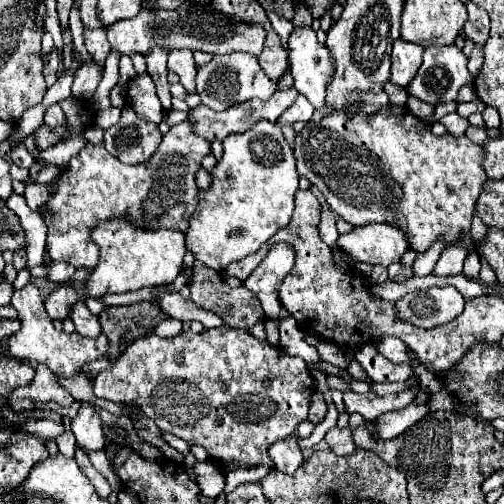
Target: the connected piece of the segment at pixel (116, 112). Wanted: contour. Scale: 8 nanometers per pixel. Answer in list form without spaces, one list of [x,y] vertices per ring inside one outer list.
[[[110,106],[108,109],[100,110],[95,117],[95,124],[104,130],[114,126],[121,116],[121,109]]]

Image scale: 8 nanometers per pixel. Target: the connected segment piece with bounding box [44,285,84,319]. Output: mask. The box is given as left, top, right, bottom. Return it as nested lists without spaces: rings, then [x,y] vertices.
[[[62,285],[62,287],[58,287],[56,291],[52,291],[48,297],[46,297],[46,301],[44,301],[44,307],[46,307],[46,311],[48,311],[48,317],[50,319],[66,319],[68,315],[68,307],[70,307],[70,303],[76,303],[76,301],[84,301],[74,289],[70,289],[70,287],[66,287],[66,285]]]

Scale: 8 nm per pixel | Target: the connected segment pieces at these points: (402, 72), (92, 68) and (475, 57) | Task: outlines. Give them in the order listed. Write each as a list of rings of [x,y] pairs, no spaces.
[[[398,39],[394,43],[394,49],[390,55],[390,82],[400,85],[400,87],[406,87],[416,77],[416,71],[422,63],[422,51],[424,51],[424,47]]]
[[[92,61],[82,63],[82,67],[76,69],[76,73],[74,73],[72,97],[90,99],[98,87],[100,79],[102,79],[102,67],[98,63],[92,63]]]
[[[474,45],[469,57],[468,69],[472,76],[476,78],[484,61],[484,45]]]

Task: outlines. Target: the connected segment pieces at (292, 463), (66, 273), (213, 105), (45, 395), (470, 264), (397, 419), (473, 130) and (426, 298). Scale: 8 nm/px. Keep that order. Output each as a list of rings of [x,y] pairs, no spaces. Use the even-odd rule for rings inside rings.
[[[292,433],[292,437],[286,437],[284,441],[276,441],[276,445],[268,449],[268,455],[272,457],[274,467],[284,473],[294,473],[304,461],[302,451],[296,443],[296,433]]]
[[[50,263],[48,265],[48,277],[46,279],[60,285],[60,283],[68,281],[74,275],[74,271],[76,271],[76,267],[72,267],[68,263]]]
[[[232,53],[232,55],[214,57],[208,65],[198,69],[196,85],[198,85],[198,95],[202,99],[202,105],[206,105],[214,111],[224,111],[236,103],[242,103],[242,101],[248,101],[254,97],[266,101],[276,91],[276,83],[268,81],[268,77],[262,71],[262,67],[258,65],[256,57],[252,57],[248,53]]]
[[[46,365],[36,367],[36,377],[32,379],[30,385],[18,387],[8,395],[8,405],[16,411],[28,411],[34,409],[36,405],[46,405],[46,403],[58,403],[58,405],[72,405],[74,397],[68,393],[66,387],[58,383],[58,375],[52,373]]]
[[[472,251],[472,253],[466,257],[466,261],[464,261],[464,271],[462,271],[462,275],[470,277],[470,279],[478,279],[478,273],[480,273],[480,257],[478,257],[476,251]]]
[[[408,405],[400,411],[392,411],[392,413],[384,413],[380,415],[374,425],[376,425],[376,433],[380,439],[394,439],[396,435],[404,433],[410,425],[414,425],[416,421],[420,421],[424,415],[428,413],[426,405]]]
[[[482,125],[482,127],[468,127],[466,135],[468,135],[474,143],[478,143],[478,145],[482,145],[484,141],[490,139],[490,137],[488,137],[488,129],[486,129],[484,125]]]
[[[452,285],[412,291],[396,301],[400,317],[416,327],[434,327],[458,317],[464,309],[464,297]]]

